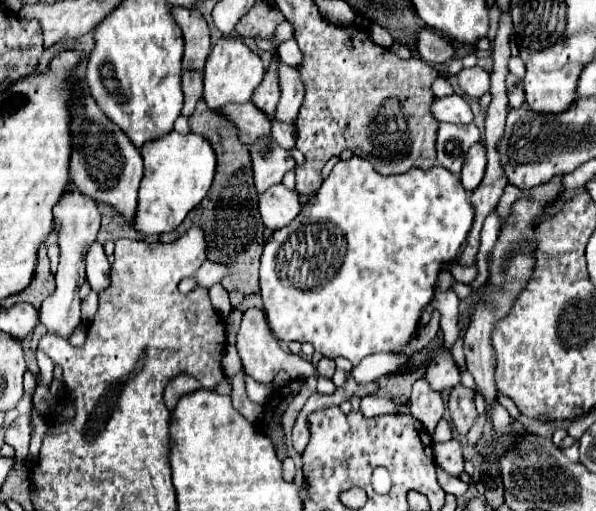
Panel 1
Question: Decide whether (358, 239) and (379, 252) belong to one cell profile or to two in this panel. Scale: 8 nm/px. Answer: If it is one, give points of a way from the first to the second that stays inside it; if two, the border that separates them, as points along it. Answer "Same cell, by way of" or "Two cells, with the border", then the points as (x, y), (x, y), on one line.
Same cell, by way of (369, 247)

